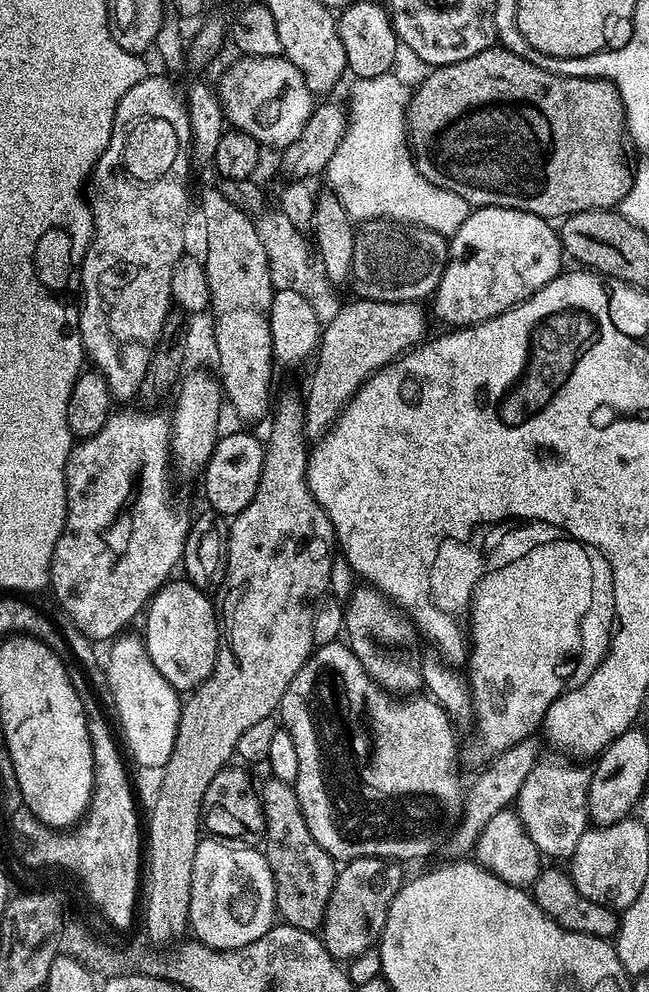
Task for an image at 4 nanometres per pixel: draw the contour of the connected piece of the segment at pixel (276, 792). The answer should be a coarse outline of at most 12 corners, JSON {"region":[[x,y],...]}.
{"region":[[293,785],[258,796],[277,913],[317,931],[337,863],[314,841]]}

